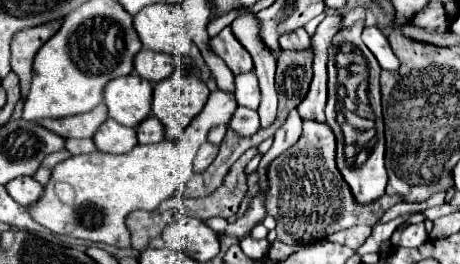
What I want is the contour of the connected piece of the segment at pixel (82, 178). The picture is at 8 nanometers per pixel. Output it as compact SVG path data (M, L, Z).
M216 90L210 94L204 112L200 112L178 140L162 140L158 144L138 144L128 154L80 154L70 156L52 170L52 178L44 188L40 202L32 204L28 212L36 222L50 228L56 234L68 234L74 238L104 242L116 248L130 248L130 230L126 228L126 216L132 210L154 210L160 202L172 198L180 190L188 188L194 176L194 158L200 144L212 126L228 124L236 110L236 98L228 90Z

